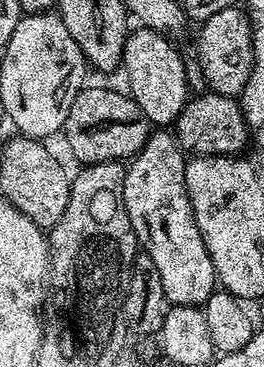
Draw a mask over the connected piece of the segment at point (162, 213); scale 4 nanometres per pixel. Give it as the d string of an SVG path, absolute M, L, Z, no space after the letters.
M152 130L145 145L130 160L122 193L138 246L146 255L153 257L168 304L199 307L216 290L217 280L209 249L205 249L205 241L201 241L189 201L185 185L187 164L185 152L170 130Z

